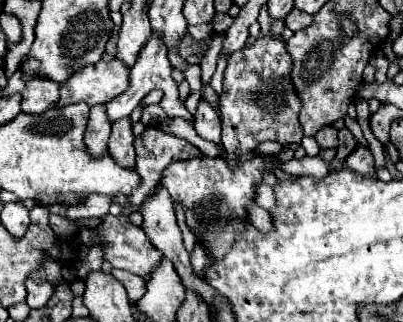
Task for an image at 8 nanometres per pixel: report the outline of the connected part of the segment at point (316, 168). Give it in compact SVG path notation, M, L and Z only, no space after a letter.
M302 157L302 159L290 159L286 163L282 163L282 171L292 173L292 175L312 175L312 177L326 177L328 171L328 163L322 161L320 157Z

